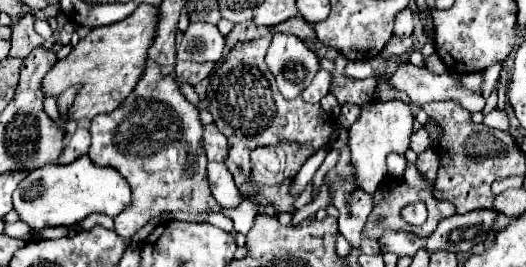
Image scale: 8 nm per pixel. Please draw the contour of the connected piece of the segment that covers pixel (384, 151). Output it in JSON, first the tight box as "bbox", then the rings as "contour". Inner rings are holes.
{"bbox":[348,100,414,194],"contour":[[[372,100],[362,106],[360,118],[352,124],[348,132],[350,132],[350,150],[352,150],[352,164],[356,170],[356,180],[360,182],[360,186],[364,186],[364,190],[368,190],[368,194],[376,192],[378,184],[388,174],[386,156],[390,152],[404,154],[410,148],[412,124],[414,124],[412,110],[408,104],[400,100],[388,100],[388,102]]]}

